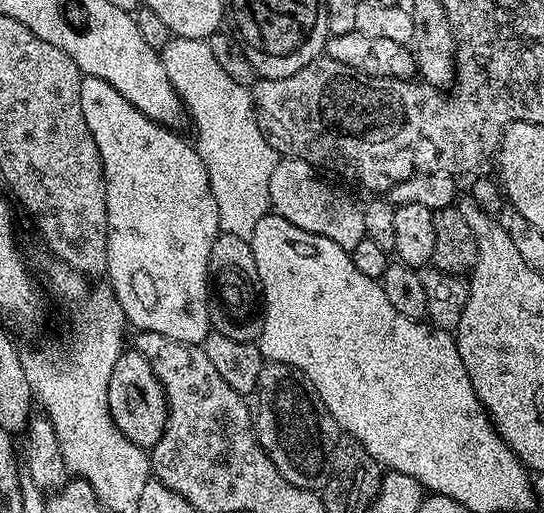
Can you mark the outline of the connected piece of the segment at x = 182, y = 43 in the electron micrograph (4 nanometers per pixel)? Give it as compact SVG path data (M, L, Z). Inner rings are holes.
M171 39L169 46L161 49L160 59L182 99L185 115L194 123L192 140L208 170L218 207L218 231L249 240L260 226L260 218L271 215L268 182L272 182L272 170L280 159L256 122L251 93L247 85L232 82L220 70L206 40Z

